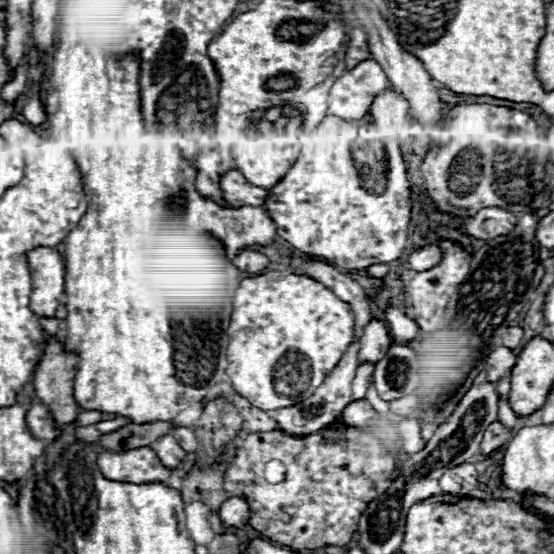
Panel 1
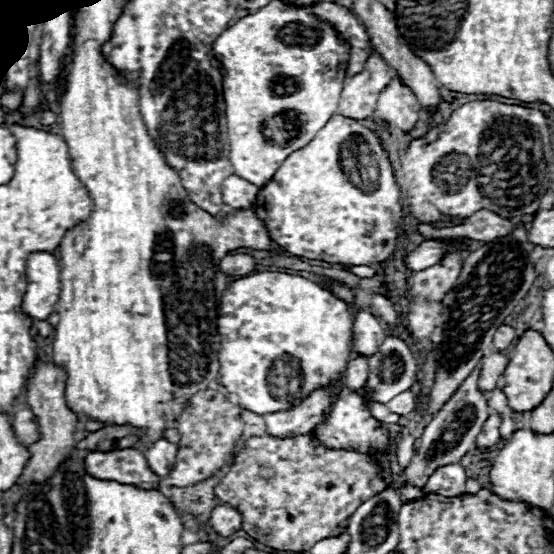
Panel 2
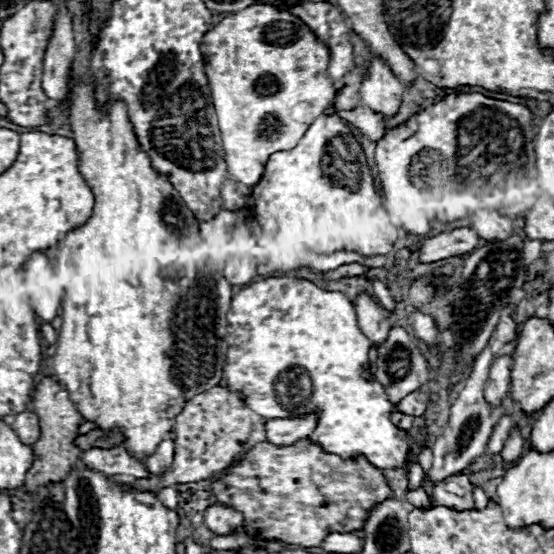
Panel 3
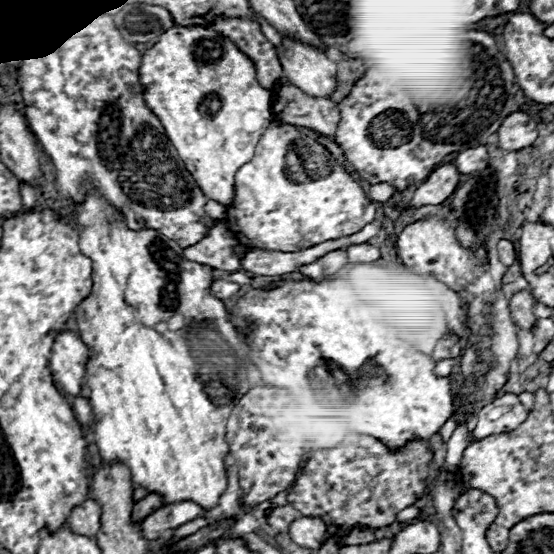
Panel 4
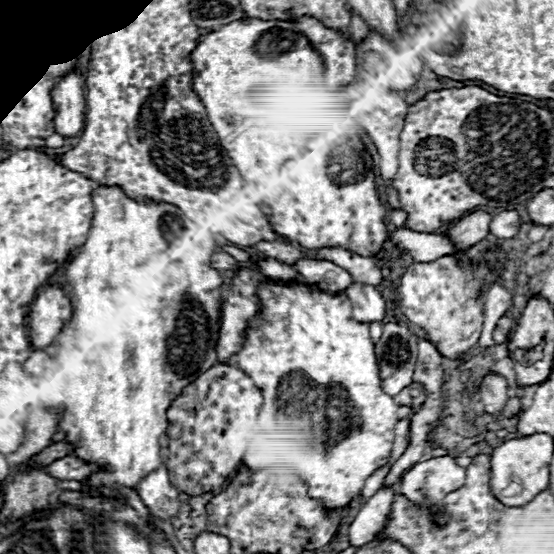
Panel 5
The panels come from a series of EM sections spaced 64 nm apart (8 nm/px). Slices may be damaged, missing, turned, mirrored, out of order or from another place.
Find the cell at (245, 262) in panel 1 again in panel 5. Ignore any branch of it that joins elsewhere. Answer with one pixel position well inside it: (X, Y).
(222, 262)

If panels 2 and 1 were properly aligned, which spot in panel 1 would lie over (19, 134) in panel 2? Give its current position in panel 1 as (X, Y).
(11, 136)

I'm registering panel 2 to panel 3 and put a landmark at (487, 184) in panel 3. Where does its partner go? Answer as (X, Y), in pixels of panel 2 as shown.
(506, 181)

